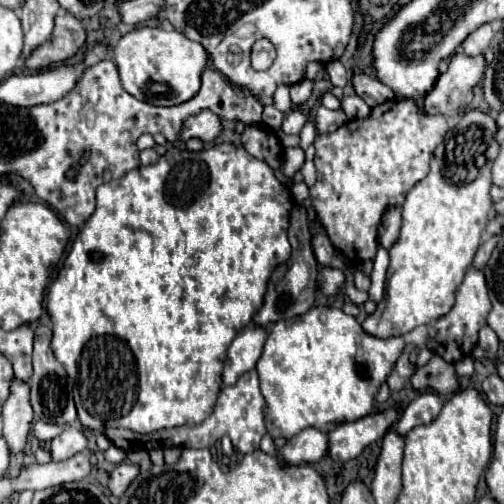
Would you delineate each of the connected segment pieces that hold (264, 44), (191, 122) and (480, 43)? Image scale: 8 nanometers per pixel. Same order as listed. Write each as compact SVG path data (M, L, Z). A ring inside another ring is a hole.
M260 39L260 41L256 41L256 45L252 47L252 67L258 69L258 71L268 69L268 67L272 65L274 57L276 57L276 49L274 49L274 45L272 45L270 41Z
M202 111L198 115L192 115L184 123L180 139L188 141L190 137L196 137L196 139L202 139L204 143L210 143L210 141L214 141L220 135L220 131L222 131L220 117L214 115L212 111Z
M486 23L482 27L478 27L474 33L470 33L466 37L466 41L462 43L462 49L466 55L474 57L474 55L482 55L488 45L490 45L490 39L492 39L492 27Z

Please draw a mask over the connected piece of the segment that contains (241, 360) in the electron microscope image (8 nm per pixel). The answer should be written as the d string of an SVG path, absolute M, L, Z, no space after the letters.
M248 325L238 333L238 337L228 347L228 359L224 363L224 373L222 373L224 385L234 385L240 375L256 367L260 349L264 347L264 337L266 329L256 325Z

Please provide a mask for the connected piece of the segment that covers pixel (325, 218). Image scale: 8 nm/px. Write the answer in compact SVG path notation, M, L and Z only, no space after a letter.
M392 99L372 109L372 115L366 119L354 119L344 123L340 129L332 133L322 133L314 139L316 147L316 185L310 187L310 201L318 215L318 221L324 225L332 245L344 255L344 261L350 267L358 267L360 263L374 259L378 249L378 225L382 215L396 205L404 203L406 193L412 189L416 181L428 175L430 157L440 145L448 131L446 117L420 113L420 107L412 99Z

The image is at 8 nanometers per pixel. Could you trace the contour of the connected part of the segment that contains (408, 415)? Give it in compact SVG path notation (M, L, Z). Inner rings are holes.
M422 393L418 395L402 413L398 425L396 425L396 431L400 435L406 435L410 429L418 427L418 425L428 425L432 423L440 411L442 411L442 405L444 405L444 399L438 395L438 393Z

